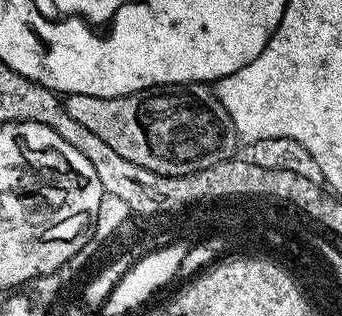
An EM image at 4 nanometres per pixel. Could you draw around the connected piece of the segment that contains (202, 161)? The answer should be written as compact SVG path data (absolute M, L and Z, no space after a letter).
M168 84L112 98L69 94L64 103L71 118L76 118L80 126L86 126L88 130L92 130L92 134L108 142L108 146L112 146L112 150L116 150L120 158L128 158L128 162L136 162L136 166L144 166L144 170L152 170L156 174L187 176L199 172L227 159L231 155L230 147L236 144L230 110L218 101L217 91L210 84Z

